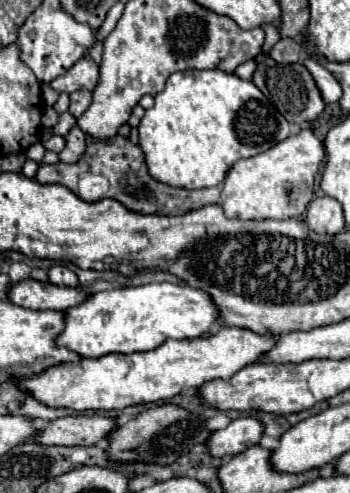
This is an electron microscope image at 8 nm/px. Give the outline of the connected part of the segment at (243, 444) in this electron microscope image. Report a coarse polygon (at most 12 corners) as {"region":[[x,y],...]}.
{"region":[[232,420],[208,438],[212,456],[234,456],[260,442],[264,424]]}

